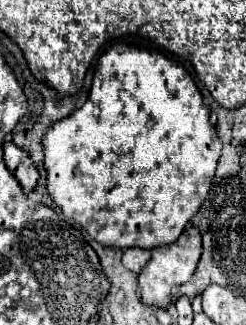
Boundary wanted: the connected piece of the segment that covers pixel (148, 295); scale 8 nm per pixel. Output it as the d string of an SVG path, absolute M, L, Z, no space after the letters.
M196 227L184 229L184 233L178 237L178 241L152 249L152 259L148 261L148 265L138 275L138 285L142 287L144 305L170 309L172 307L172 303L170 303L172 287L182 285L184 281L188 281L192 277L192 273L196 271L196 265L200 261L200 255L202 255L202 239L200 239L200 233Z

